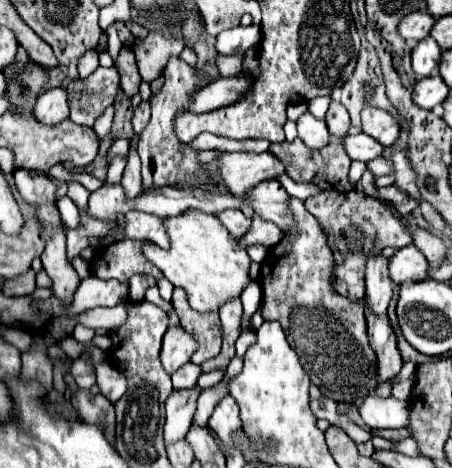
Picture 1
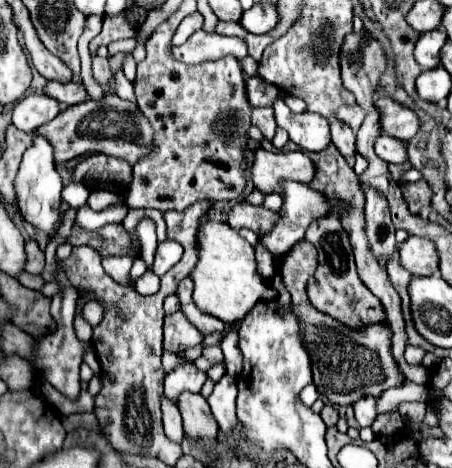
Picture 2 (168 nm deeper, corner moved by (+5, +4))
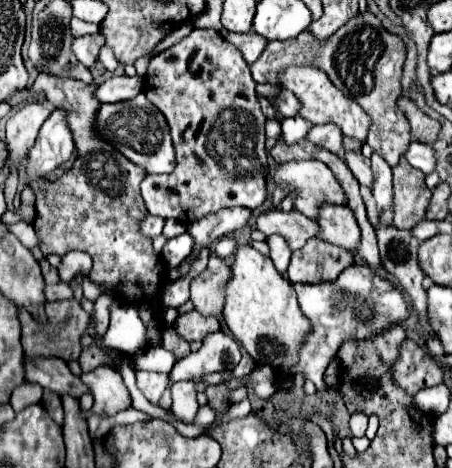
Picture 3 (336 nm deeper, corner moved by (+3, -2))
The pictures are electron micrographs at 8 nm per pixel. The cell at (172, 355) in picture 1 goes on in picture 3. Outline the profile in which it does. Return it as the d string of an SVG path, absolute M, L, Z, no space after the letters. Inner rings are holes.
M192 310L192 312L178 316L178 320L174 322L174 330L180 338L184 338L188 342L194 342L194 340L202 342L208 334L220 330L220 324L216 318L212 318L212 316L206 318L202 314L198 314L196 310Z

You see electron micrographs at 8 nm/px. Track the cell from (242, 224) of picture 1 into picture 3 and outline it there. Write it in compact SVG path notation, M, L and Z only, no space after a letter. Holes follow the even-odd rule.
M268 210L256 218L256 230L260 230L266 236L272 236L272 234L282 236L288 242L290 250L302 248L306 240L316 236L316 228L318 224L314 220L306 218L296 210L290 210L290 212Z

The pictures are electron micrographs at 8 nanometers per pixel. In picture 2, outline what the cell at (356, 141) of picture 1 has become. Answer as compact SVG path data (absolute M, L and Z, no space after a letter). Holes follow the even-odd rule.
M388 134L378 138L376 144L376 152L378 156L382 156L382 160L386 162L394 162L394 164L402 164L408 160L408 144L404 140L396 140Z

